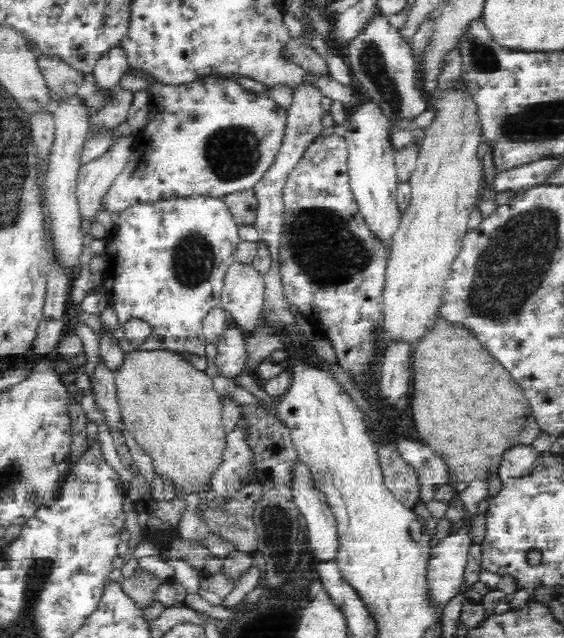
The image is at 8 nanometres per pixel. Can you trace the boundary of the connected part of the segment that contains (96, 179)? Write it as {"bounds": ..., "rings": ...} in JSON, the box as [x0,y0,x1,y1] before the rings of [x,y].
{"bounds":[76,137,134,228],"rings":[[[121,137],[112,145],[112,153],[106,153],[80,166],[76,175],[76,206],[78,206],[81,228],[88,228],[96,222],[111,185],[124,169],[132,154],[134,138]]]}

